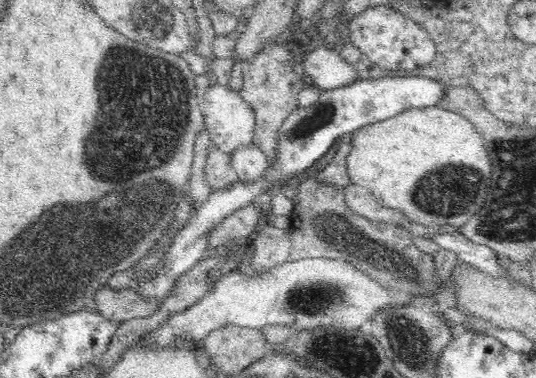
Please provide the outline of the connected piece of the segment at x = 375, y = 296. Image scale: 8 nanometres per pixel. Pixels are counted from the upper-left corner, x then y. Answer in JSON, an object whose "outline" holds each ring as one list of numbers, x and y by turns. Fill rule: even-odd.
{"outline":[[320,257,305,258,296,262,286,261,260,274,253,273,250,270,242,273,240,269,233,270,230,268,218,274,213,289,210,288,204,298,200,298,190,308,166,318,166,322,160,324,158,330,143,336,144,338,138,342,138,345,148,345,152,349,161,349,173,345,176,336,192,340,199,345,212,330,226,326,226,324,260,329,263,326,272,326,272,324,283,324,284,326,290,326,293,331,298,329,314,330,314,328,328,328,328,326,335,326,344,330,358,330,358,328,367,327,368,322,380,310,400,308,408,302,410,302,410,295,407,293,402,294,380,285,378,281,370,278,366,273,340,259]]}

